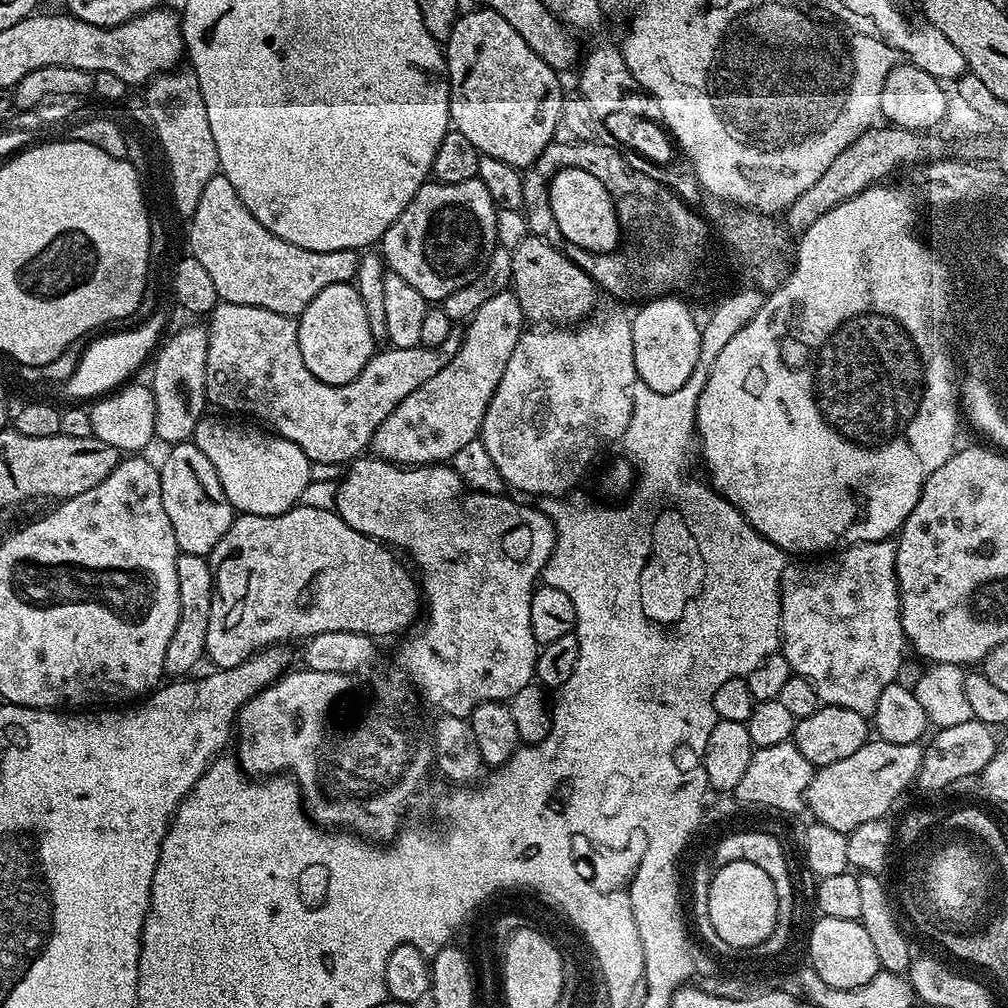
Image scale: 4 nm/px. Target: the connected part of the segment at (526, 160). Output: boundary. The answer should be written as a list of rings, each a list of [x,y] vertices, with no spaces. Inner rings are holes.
[[[477,6],[473,12],[465,11],[456,19],[454,30],[446,42],[446,59],[448,61],[448,118],[451,127],[455,131],[461,132],[468,141],[474,142],[474,146],[480,151],[481,156],[499,158],[500,161],[510,162],[510,166],[521,170],[529,168],[538,158],[538,154],[542,154],[542,150],[546,150],[546,146],[553,143],[558,126],[558,114],[566,99],[566,92],[560,89],[561,77],[556,69],[551,68],[546,62],[542,62],[542,58],[538,58],[538,54],[534,54],[534,50],[530,50],[530,46],[526,46],[522,34],[518,34],[518,30],[514,30],[514,26],[510,26],[510,22],[506,22],[506,18],[502,18],[502,14],[483,6]]]

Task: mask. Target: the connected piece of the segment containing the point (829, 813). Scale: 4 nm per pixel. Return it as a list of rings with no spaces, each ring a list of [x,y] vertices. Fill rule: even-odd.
[[[879,738],[869,739],[868,743],[862,746],[862,750],[849,754],[847,758],[842,758],[838,762],[830,762],[830,766],[815,769],[806,797],[807,811],[812,811],[811,819],[815,823],[831,826],[845,834],[862,826],[862,822],[885,819],[889,815],[887,812],[895,806],[896,799],[911,784],[913,787],[917,783],[923,761],[924,748],[920,744],[895,744]]]

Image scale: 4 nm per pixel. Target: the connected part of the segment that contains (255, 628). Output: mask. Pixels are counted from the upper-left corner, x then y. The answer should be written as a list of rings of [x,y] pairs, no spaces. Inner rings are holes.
[[[300,504],[291,508],[288,512],[263,516],[262,514],[250,514],[245,512],[237,515],[232,521],[230,530],[222,534],[218,546],[214,546],[212,555],[207,557],[207,562],[212,568],[212,601],[210,602],[210,626],[206,626],[206,656],[213,660],[217,669],[237,668],[237,666],[257,650],[263,650],[269,646],[277,645],[280,640],[300,640],[310,636],[317,636],[323,632],[357,632],[363,636],[381,638],[380,636],[396,636],[407,633],[412,623],[417,623],[422,612],[422,592],[418,587],[418,580],[411,571],[400,565],[400,560],[389,545],[376,540],[373,536],[362,534],[346,522],[333,509],[314,509],[312,506]]]

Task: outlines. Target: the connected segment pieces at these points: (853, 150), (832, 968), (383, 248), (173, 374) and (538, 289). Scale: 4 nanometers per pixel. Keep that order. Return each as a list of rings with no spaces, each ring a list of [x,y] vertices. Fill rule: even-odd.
[[[873,126],[863,132],[831,162],[826,174],[810,186],[810,190],[802,190],[799,198],[786,209],[782,220],[793,234],[803,234],[811,228],[822,214],[831,212],[834,206],[854,198],[862,190],[887,181],[888,174],[902,164],[920,166],[933,160],[940,160],[947,155],[943,142],[934,132],[919,132],[893,126]]]
[[[820,916],[808,936],[808,956],[810,967],[816,972],[826,986],[834,986],[842,990],[850,990],[858,986],[866,986],[874,974],[881,971],[878,956],[870,937],[859,920],[846,918],[830,918]]]
[[[478,178],[449,184],[426,182],[386,230],[378,248],[390,271],[406,278],[424,300],[442,302],[479,276],[488,263],[498,246],[496,215],[490,190]]]
[[[203,323],[192,324],[181,332],[176,332],[168,341],[165,339],[159,345],[151,364],[154,368],[154,426],[156,427],[155,439],[165,440],[165,445],[185,443],[196,429],[196,424],[206,412],[206,346],[208,345],[208,329]]]
[[[525,235],[525,240],[520,240],[512,248],[512,282],[511,291],[516,293],[518,302],[524,311],[525,321],[551,322],[556,326],[572,326],[583,321],[597,307],[596,296],[598,289],[593,284],[576,260],[572,261],[564,252],[555,248],[555,243],[541,238],[541,236]]]

